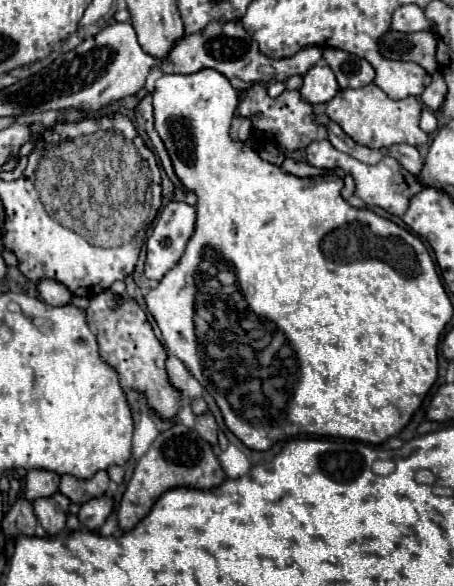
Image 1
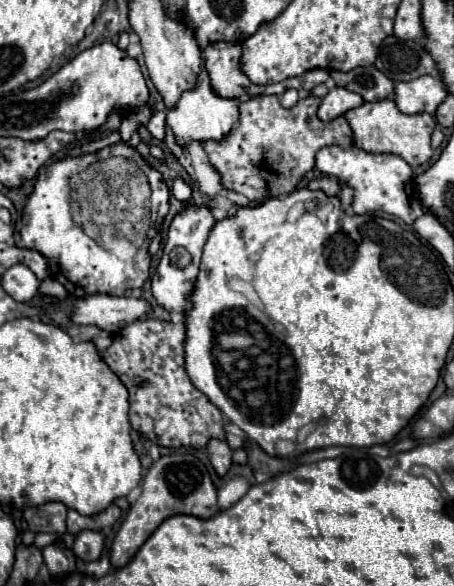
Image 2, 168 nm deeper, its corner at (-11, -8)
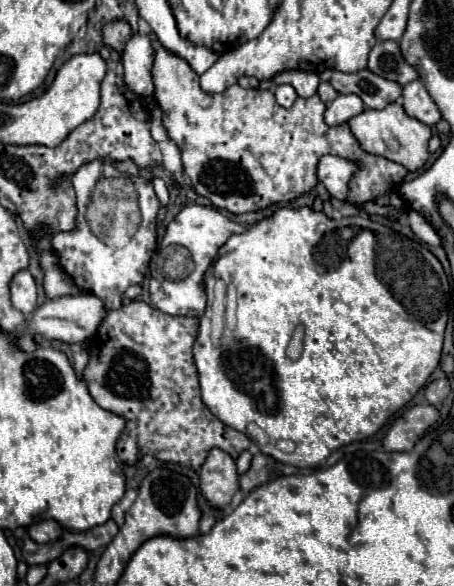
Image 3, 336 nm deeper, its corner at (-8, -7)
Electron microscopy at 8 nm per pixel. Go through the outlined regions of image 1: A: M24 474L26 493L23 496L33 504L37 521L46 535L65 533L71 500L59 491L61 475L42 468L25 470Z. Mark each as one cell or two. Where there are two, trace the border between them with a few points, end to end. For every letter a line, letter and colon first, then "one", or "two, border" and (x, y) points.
A: two, border (58, 491), (46, 496), (41, 495), (30, 501)

